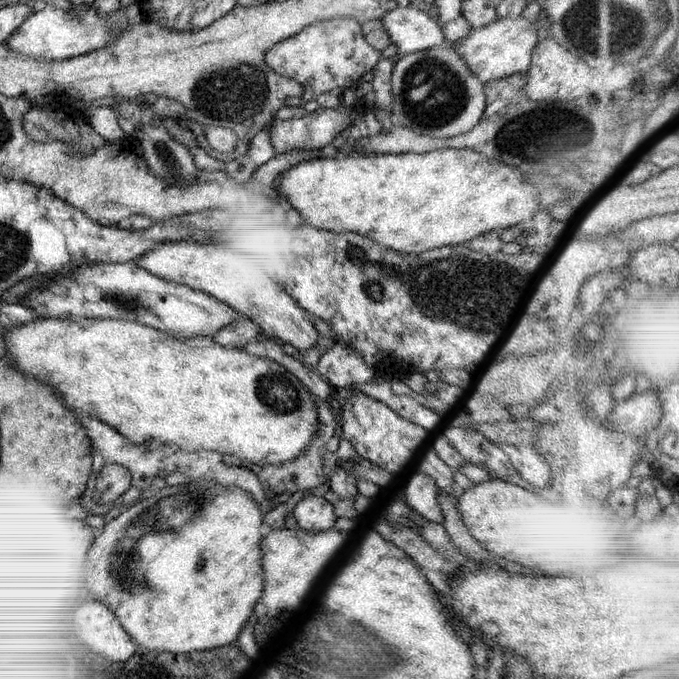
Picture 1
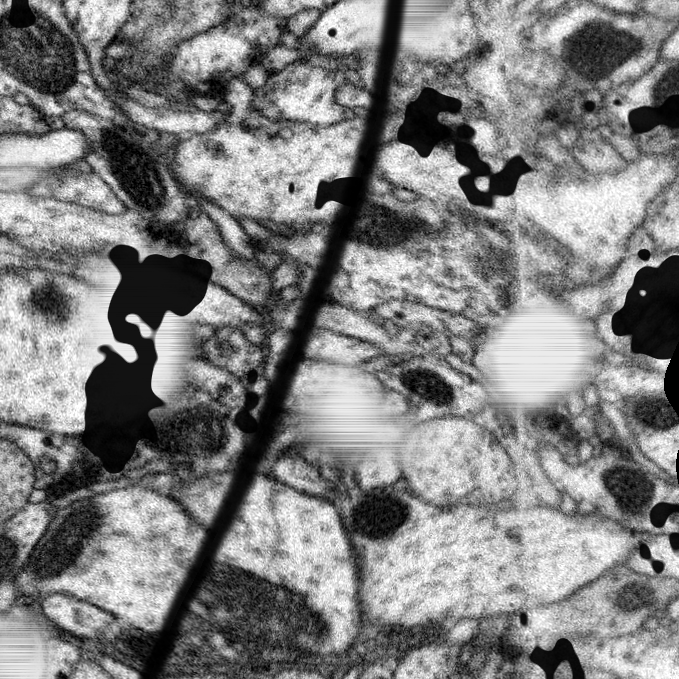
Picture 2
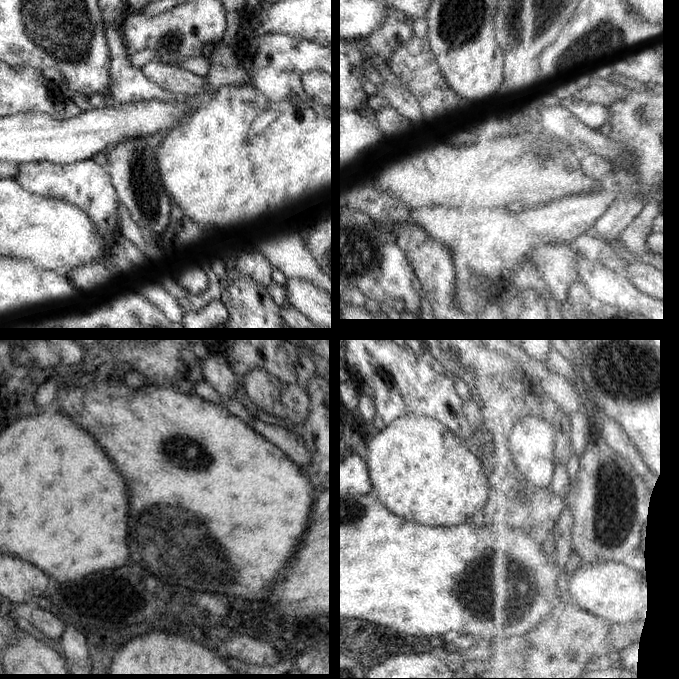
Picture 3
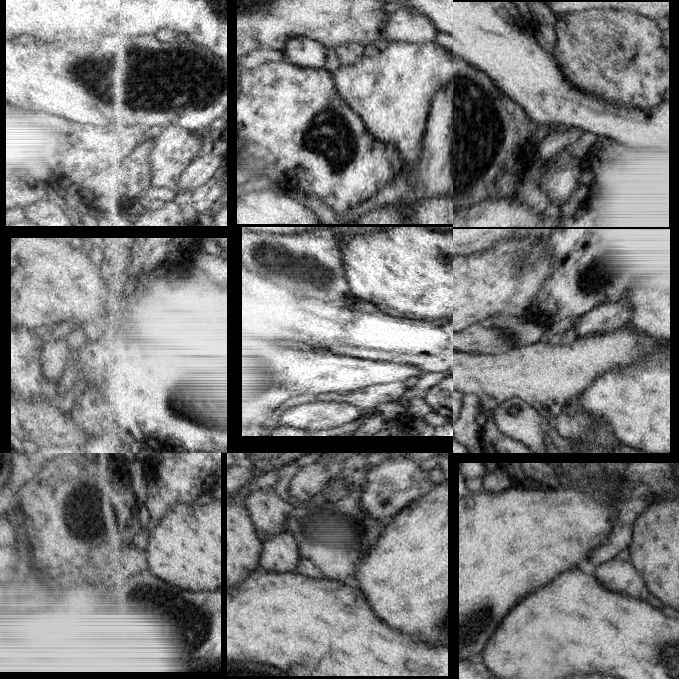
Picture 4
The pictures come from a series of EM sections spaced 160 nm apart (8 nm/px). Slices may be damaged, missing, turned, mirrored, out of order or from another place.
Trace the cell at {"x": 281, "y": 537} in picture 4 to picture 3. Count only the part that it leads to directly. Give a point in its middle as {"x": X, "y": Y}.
{"x": 351, "y": 477}

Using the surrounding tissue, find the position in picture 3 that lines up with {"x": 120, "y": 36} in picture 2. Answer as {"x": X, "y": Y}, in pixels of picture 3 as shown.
{"x": 137, "y": 5}

